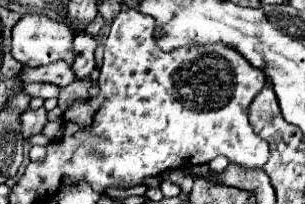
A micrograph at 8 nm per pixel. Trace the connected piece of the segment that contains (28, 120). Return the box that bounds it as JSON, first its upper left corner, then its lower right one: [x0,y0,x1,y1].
[21,108,47,140]

